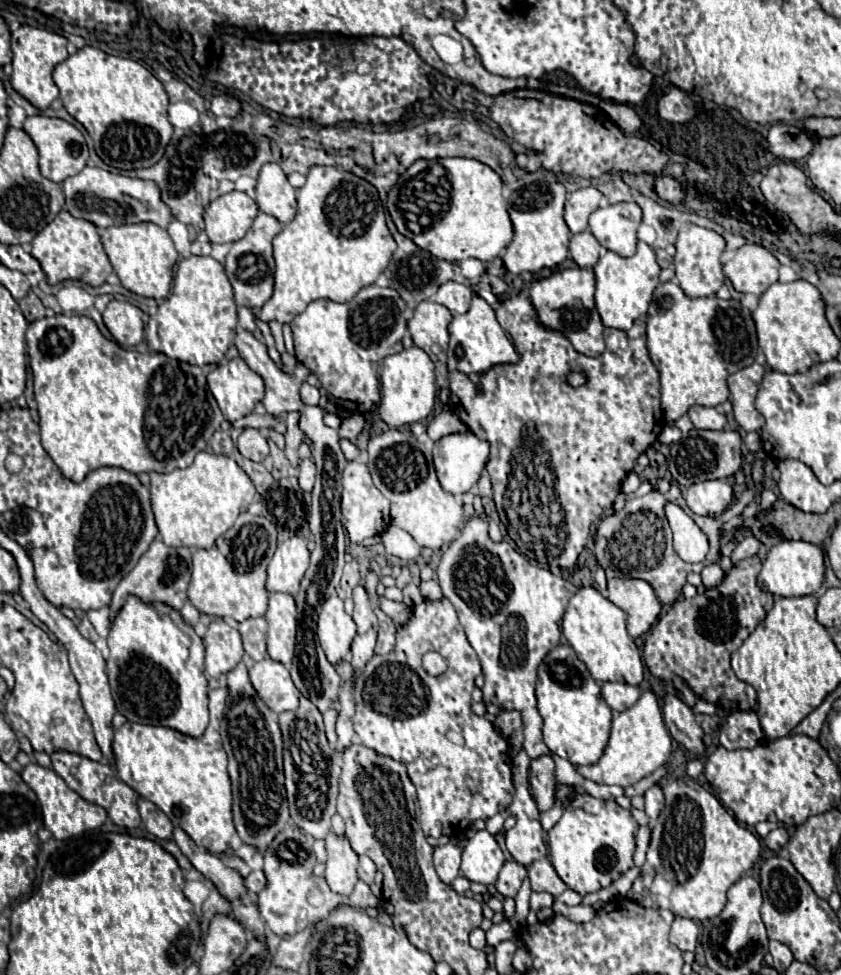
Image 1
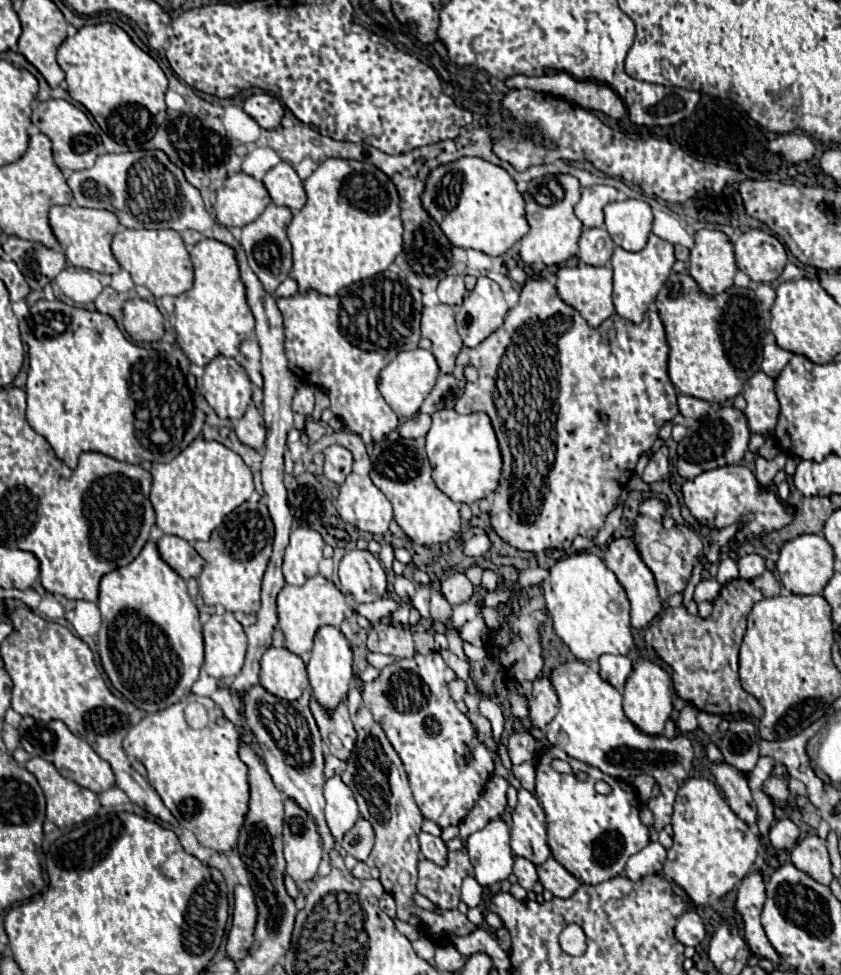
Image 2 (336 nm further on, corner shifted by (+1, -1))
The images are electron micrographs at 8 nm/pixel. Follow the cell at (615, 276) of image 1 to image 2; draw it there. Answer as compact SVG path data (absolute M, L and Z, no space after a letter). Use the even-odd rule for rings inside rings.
M649 234L647 246L639 252L627 252L623 248L615 248L611 256L611 268L613 268L613 304L619 316L639 324L649 308L649 304L655 300L657 292L661 290L663 282L671 274L675 256L673 256L673 244L661 240L655 234Z

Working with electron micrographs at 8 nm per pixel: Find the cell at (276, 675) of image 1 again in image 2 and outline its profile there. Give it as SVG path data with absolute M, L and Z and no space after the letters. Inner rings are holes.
M269 648L261 658L259 684L277 698L297 700L309 686L305 664L287 648Z

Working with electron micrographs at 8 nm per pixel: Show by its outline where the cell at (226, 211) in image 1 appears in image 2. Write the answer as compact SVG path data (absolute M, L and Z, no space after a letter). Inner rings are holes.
M237 172L225 180L217 190L217 200L213 204L217 222L225 228L247 226L253 222L271 202L269 192L255 178Z

